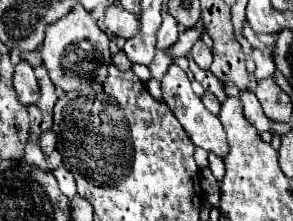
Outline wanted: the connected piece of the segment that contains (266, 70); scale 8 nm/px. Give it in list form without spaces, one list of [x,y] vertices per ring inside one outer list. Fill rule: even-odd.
[[[253,50],[252,52],[256,64],[256,70],[254,72],[255,78],[259,81],[264,78],[272,77],[276,70],[272,59],[268,56],[264,56],[259,50]]]

